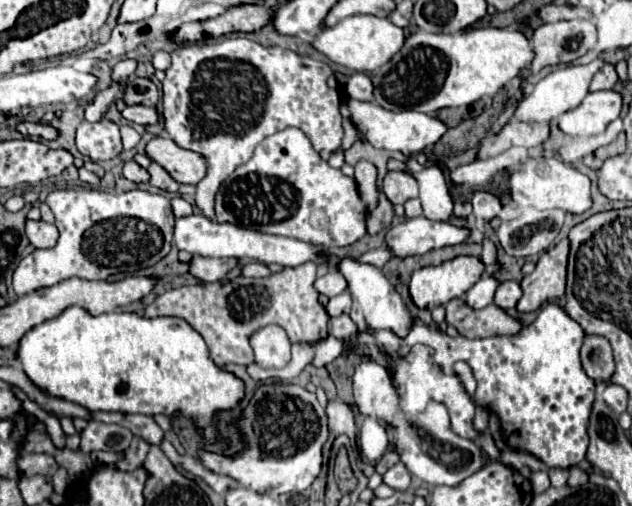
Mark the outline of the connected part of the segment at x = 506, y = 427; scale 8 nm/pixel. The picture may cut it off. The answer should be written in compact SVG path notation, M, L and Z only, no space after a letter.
M546 303L536 321L526 325L516 337L486 337L486 339L466 339L466 337L448 337L440 331L430 331L426 325L418 323L412 325L406 337L396 337L390 329L380 329L376 333L378 347L382 351L398 351L402 347L410 347L414 343L424 343L434 349L432 363L440 365L446 373L452 371L452 363L456 361L466 361L474 377L478 381L476 389L476 403L496 411L496 415L502 421L502 435L504 441L518 451L528 451L542 459L548 467L562 467L568 469L576 463L580 463L586 455L588 449L588 417L590 417L590 407L594 401L594 381L584 373L580 365L580 345L584 339L584 329L568 317L566 309L560 307L558 303Z

